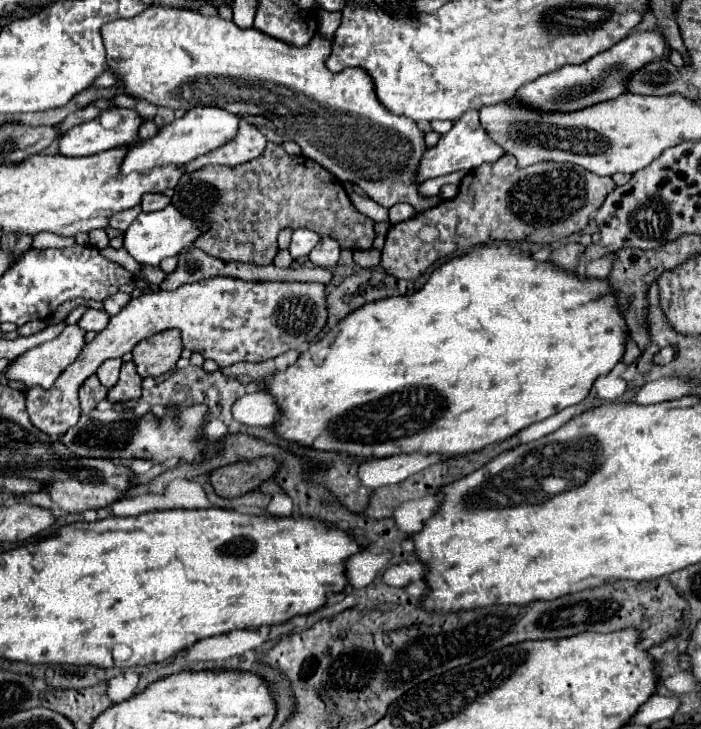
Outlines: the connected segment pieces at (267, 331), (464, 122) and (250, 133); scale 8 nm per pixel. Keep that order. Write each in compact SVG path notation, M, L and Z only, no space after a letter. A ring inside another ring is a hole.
M220 276L220 278L206 278L194 284L182 284L180 288L168 292L158 290L150 294L142 294L138 298L132 298L116 316L110 318L110 324L98 332L98 336L88 342L78 356L74 364L70 364L56 384L50 390L44 390L40 386L30 388L26 394L26 410L32 420L32 424L42 430L48 436L62 436L68 428L72 428L80 418L80 402L78 402L78 388L80 384L92 376L98 366L108 358L122 358L126 352L134 348L136 342L150 338L158 332L178 328L184 338L184 348L190 352L202 354L206 360L214 360L220 368L232 366L236 362L262 362L276 358L288 350L300 350L306 344L314 342L328 320L328 302L326 302L326 286L318 282L246 282L232 276Z
M468 110L466 114L462 114L460 120L454 122L452 130L448 134L444 134L440 138L440 142L424 154L420 170L418 170L418 182L424 182L428 178L436 178L436 176L442 176L442 174L452 174L456 170L470 172L484 162L500 160L500 156L504 156L504 150L488 136L488 132L484 132L480 128L480 112Z
M246 120L240 122L240 132L232 144L224 144L218 150L212 150L192 162L186 164L186 172L194 172L196 168L208 164L224 164L224 166L238 166L244 162L254 160L266 148L266 138L260 134L256 126L250 126Z

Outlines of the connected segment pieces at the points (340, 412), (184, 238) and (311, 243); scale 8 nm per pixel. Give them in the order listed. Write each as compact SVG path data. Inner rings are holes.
M476 246L472 252L464 254L464 256L454 256L450 258L446 264L442 264L438 270L434 270L428 278L428 282L418 290L418 292L412 292L412 294L406 294L406 296L396 296L392 300L380 300L376 304L368 304L364 308L358 308L356 312L352 312L352 316L348 316L348 320L342 320L332 332L328 332L320 342L316 344L310 344L310 348L300 354L300 358L286 370L286 372L278 372L274 376L274 380L268 384L268 392L272 396L276 396L278 400L278 406L282 410L282 420L280 424L276 426L276 432L282 436L282 438L288 438L288 440L294 440L294 442L300 442L300 444L306 444L306 446L312 446L312 448L318 448L318 450L336 450L336 452L348 452L348 454L354 454L354 456L364 456L364 458L384 458L384 456L394 456L394 454L412 454L412 452L424 452L424 454L470 454L470 452L478 452L490 444L496 444L496 442L502 442L514 434L518 434L520 430L528 428L530 424L534 422L542 422L554 414L558 414L560 410L568 408L568 406L574 406L574 404L580 404L588 398L590 394L590 388L594 384L594 380L602 374L608 374L624 356L624 350L626 350L626 342L628 342L628 326L626 326L626 320L624 320L624 312L618 308L616 304L616 294L612 292L612 284L608 284L608 280L600 280L600 278L580 278L576 274L570 274L550 262L538 262L534 260L530 254L522 252L520 248L512 248L512 246Z
M168 204L164 210L158 210L158 212L150 212L150 214L142 212L126 230L124 248L130 252L130 256L136 262L158 266L164 258L176 256L180 250L190 248L208 230L210 230L208 222L194 220L192 216L186 216L178 208L174 208L174 204Z
M294 230L292 234L292 242L290 242L290 254L292 260L298 260L302 256L308 256L312 252L312 248L318 244L320 234L312 232L312 230Z

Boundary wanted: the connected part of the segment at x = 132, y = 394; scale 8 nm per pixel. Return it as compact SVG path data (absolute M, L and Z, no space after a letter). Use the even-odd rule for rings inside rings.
M124 362L118 384L108 390L108 402L122 404L122 402L138 400L140 396L142 396L142 378L138 376L136 366L132 362Z

